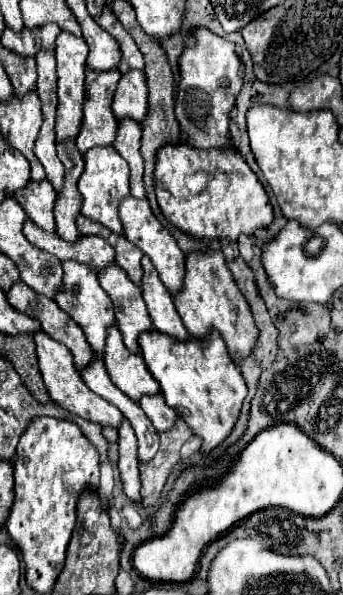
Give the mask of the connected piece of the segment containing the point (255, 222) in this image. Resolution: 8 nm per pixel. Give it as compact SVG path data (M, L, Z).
M188 144L180 146L164 146L162 152L156 156L156 170L154 170L154 184L156 184L156 198L164 218L182 230L184 234L202 240L238 240L242 234L252 236L258 228L266 228L272 224L272 206L268 200L266 190L258 182L256 174L244 162L244 158L234 148L220 148L220 150L196 150Z

